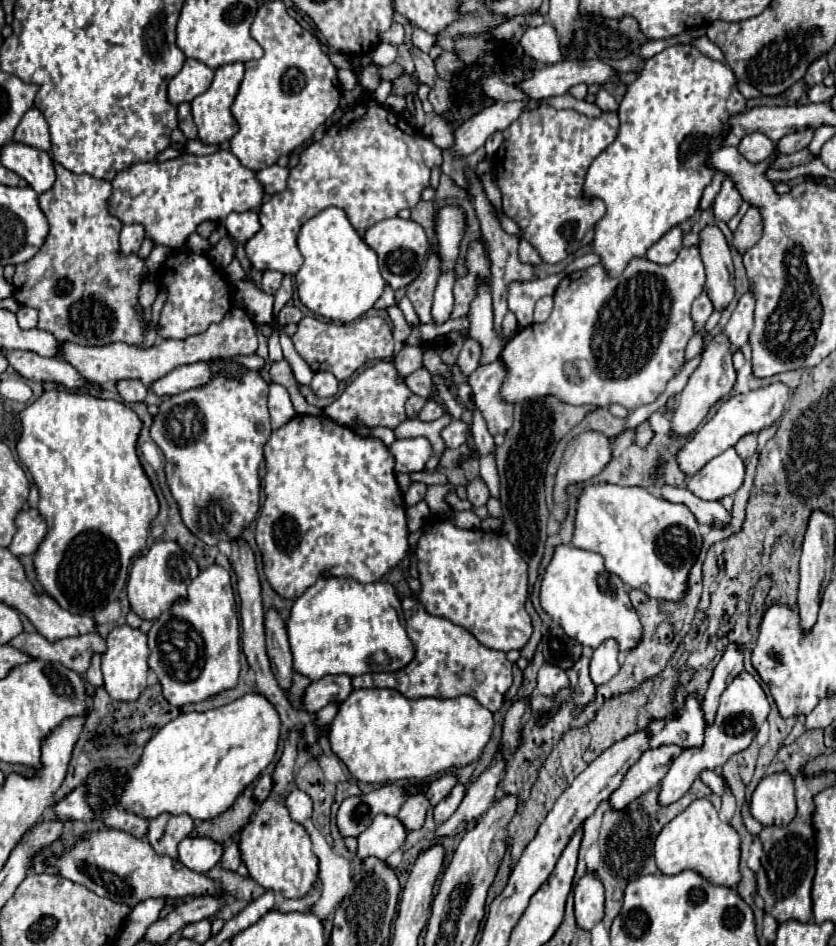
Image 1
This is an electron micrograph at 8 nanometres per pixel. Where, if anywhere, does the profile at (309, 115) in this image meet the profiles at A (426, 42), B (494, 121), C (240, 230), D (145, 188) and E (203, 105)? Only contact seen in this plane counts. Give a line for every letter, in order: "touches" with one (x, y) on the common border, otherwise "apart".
A: apart
B: apart
C: apart
D: touches (241, 162)
E: touches (232, 103)

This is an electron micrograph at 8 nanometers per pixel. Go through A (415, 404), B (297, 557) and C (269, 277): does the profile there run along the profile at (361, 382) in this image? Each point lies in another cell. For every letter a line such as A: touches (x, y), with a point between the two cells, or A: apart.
A: touches (404, 406)
B: touches (336, 421)
C: apart

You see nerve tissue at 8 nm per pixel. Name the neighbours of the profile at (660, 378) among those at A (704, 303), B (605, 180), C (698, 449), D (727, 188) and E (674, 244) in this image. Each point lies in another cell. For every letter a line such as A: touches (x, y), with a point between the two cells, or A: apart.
A: touches (690, 311)
B: touches (623, 270)
C: apart
D: apart
E: touches (663, 264)

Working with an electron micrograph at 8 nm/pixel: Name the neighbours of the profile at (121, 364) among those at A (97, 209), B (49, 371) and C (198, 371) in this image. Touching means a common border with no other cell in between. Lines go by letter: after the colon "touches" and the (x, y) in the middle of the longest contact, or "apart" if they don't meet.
A: touches (103, 344)
B: touches (73, 367)
C: touches (179, 366)

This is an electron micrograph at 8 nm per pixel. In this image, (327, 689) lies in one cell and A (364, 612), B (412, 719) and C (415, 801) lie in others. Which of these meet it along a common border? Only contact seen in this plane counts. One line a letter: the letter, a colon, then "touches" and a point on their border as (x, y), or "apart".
A: touches (333, 674)
B: touches (346, 697)
C: apart

